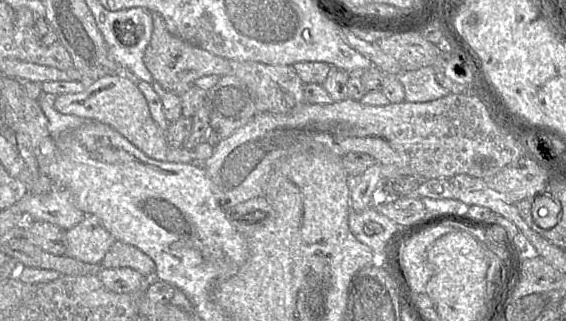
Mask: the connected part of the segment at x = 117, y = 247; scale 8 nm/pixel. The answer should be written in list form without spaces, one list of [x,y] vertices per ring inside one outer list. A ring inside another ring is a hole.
[[[116,240],[100,263],[101,268],[132,268],[148,279],[154,279],[155,263],[139,248]]]

